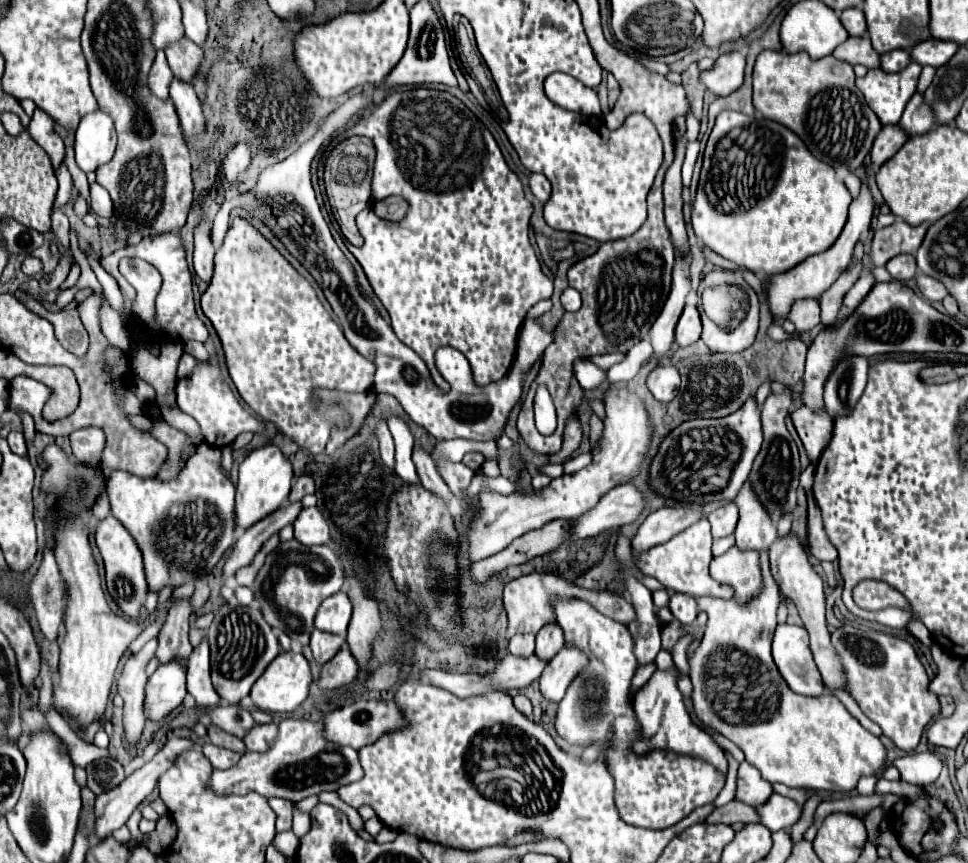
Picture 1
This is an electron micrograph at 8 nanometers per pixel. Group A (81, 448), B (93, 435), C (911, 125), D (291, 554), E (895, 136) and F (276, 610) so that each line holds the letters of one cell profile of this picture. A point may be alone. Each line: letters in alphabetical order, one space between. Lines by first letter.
A B
C
D F
E

